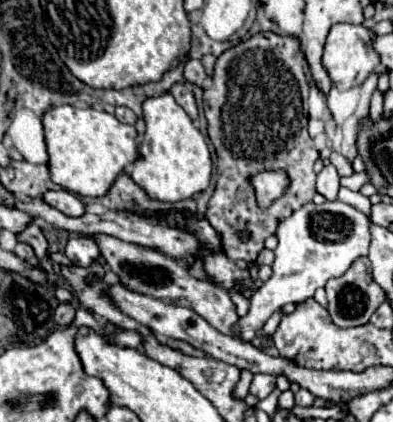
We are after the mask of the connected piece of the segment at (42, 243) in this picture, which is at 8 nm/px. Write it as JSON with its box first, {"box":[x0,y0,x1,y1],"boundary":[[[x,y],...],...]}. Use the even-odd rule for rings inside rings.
{"box":[17,221,47,259],"boundary":[[[31,221],[21,233],[17,233],[17,241],[23,241],[23,243],[31,245],[31,247],[35,249],[35,255],[37,255],[39,259],[47,255],[47,241],[45,241],[45,237],[43,237],[39,225],[33,223],[33,221]]]}

